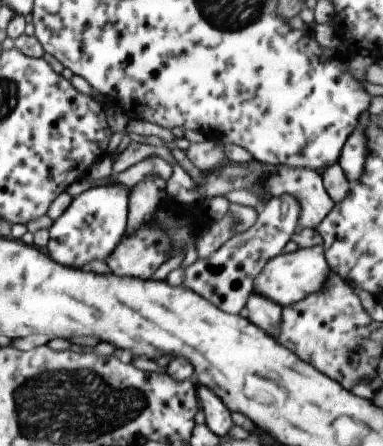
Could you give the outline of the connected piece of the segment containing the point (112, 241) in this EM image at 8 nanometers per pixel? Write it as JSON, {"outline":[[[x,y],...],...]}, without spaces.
{"outline":[[[117,183],[90,188],[75,196],[67,209],[48,228],[47,255],[63,266],[83,268],[92,261],[105,261],[124,236],[128,214],[128,190]]]}

